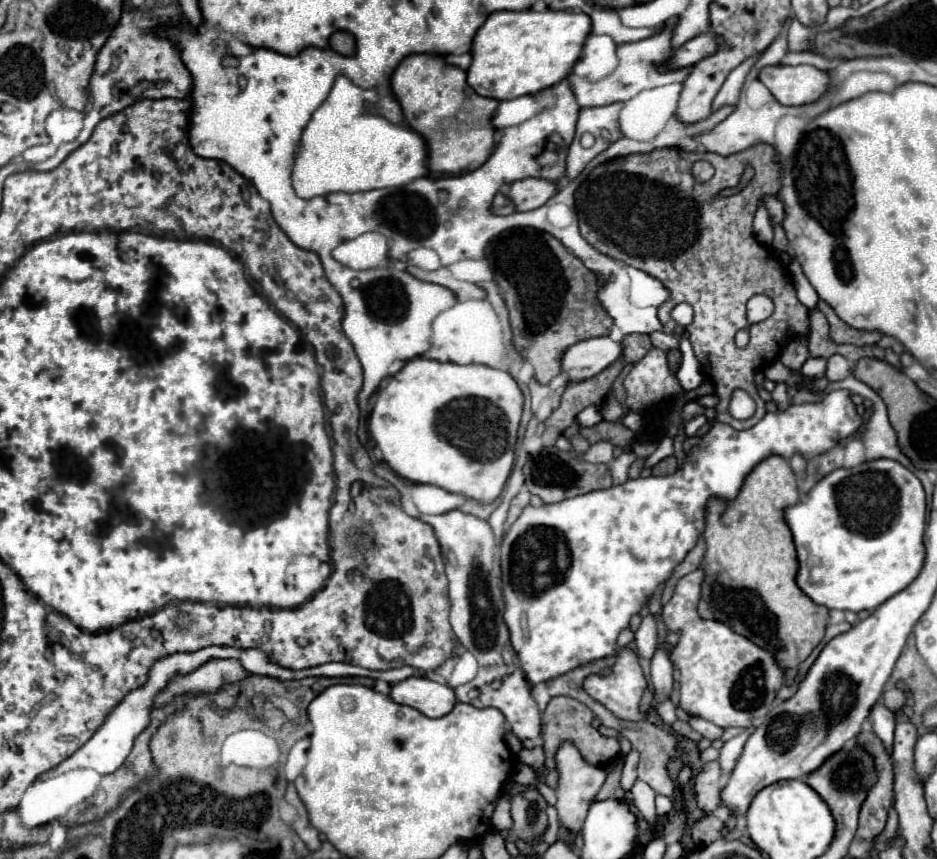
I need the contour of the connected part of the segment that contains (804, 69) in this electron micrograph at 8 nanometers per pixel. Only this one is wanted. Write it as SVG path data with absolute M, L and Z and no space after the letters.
M811 65L763 67L757 79L781 105L813 103L825 93L829 85L827 71L819 71Z

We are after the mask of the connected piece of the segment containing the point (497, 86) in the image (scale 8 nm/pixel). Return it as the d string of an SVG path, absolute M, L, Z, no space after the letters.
M495 11L475 33L467 83L491 99L515 99L547 89L565 79L591 31L591 19L573 11Z

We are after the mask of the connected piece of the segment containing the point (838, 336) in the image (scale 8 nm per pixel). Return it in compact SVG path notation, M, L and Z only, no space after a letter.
M819 301L819 303L817 303L817 309L827 317L829 327L831 327L831 339L833 339L833 341L843 341L843 337L881 337L881 333L867 333L867 331L851 329L849 325L845 325L845 323L835 315L835 311L833 311L825 301Z

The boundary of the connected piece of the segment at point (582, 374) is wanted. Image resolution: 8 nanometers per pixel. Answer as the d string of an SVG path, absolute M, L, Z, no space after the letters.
M593 337L579 341L563 353L561 371L569 383L585 381L611 365L619 357L621 349L621 343L611 341L609 337Z

